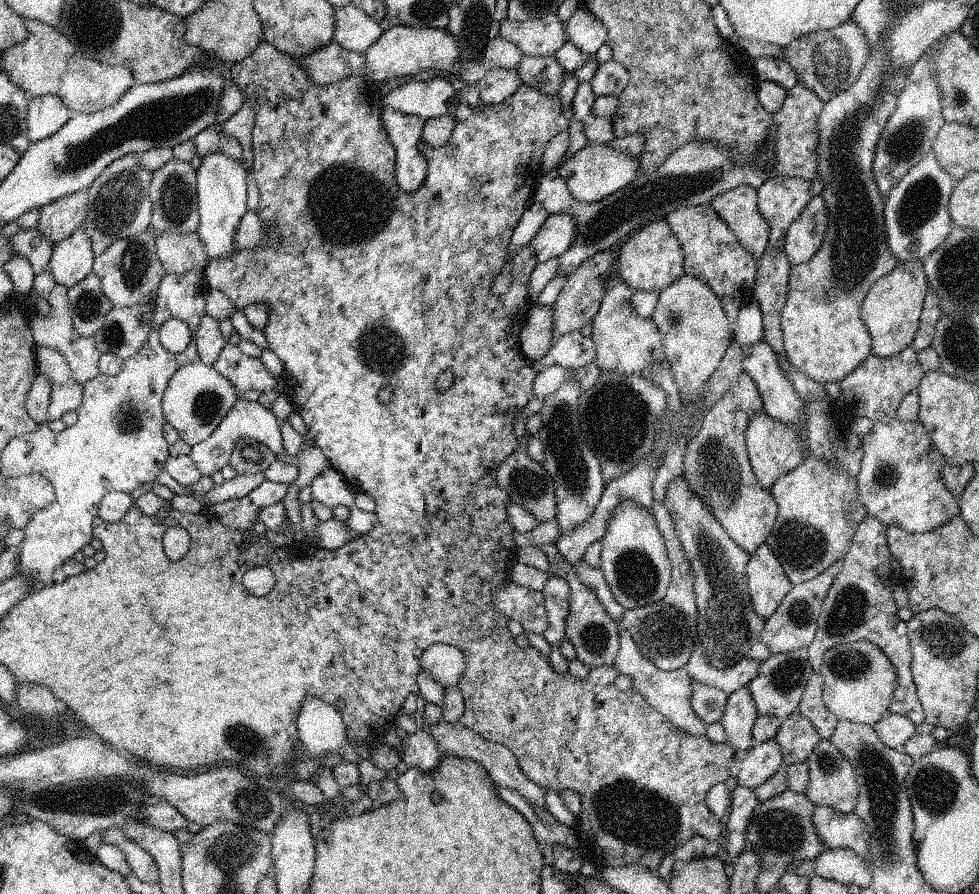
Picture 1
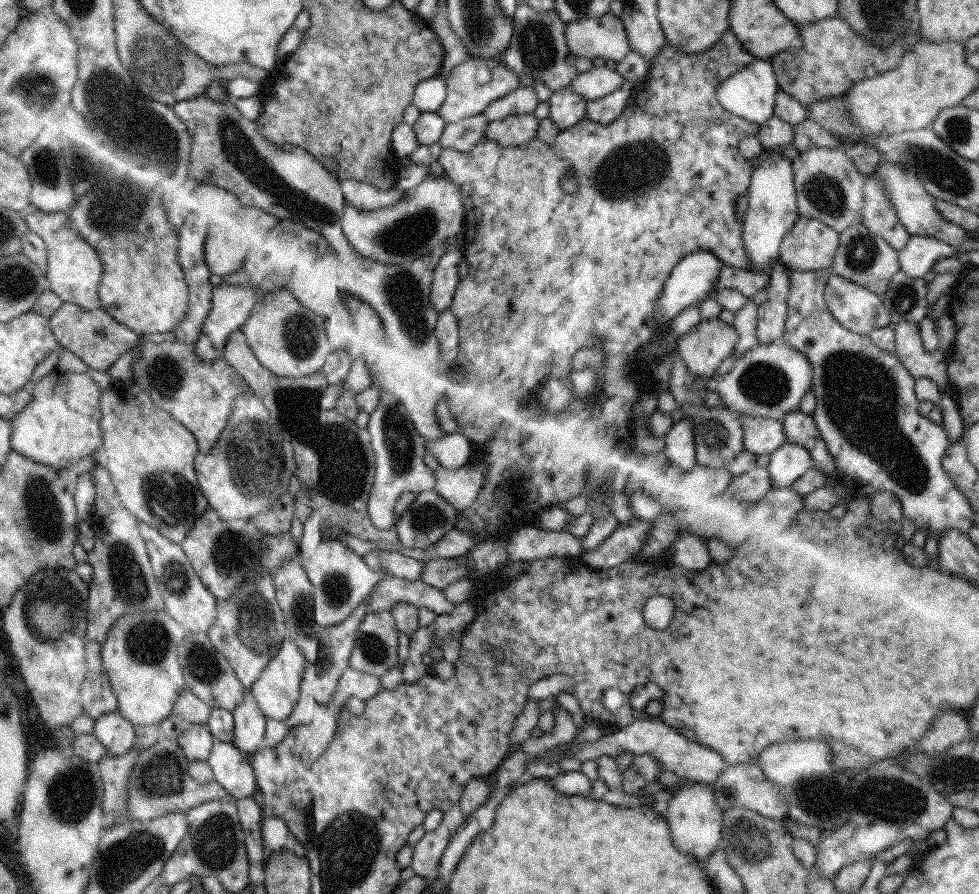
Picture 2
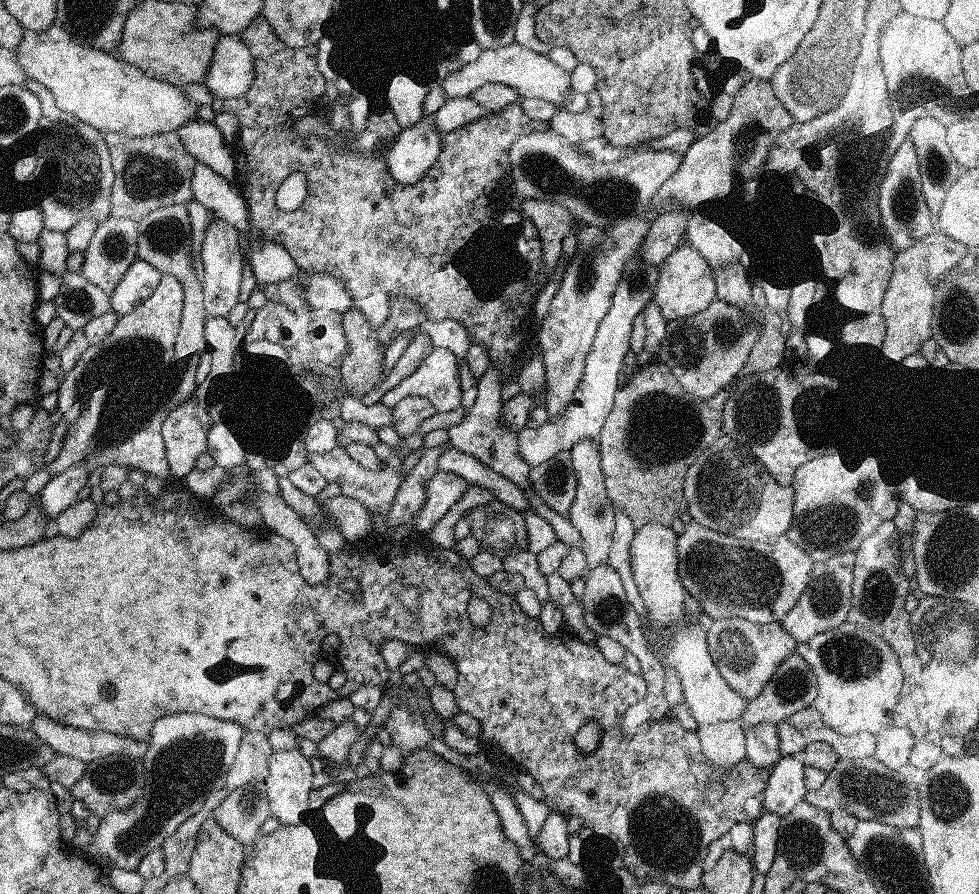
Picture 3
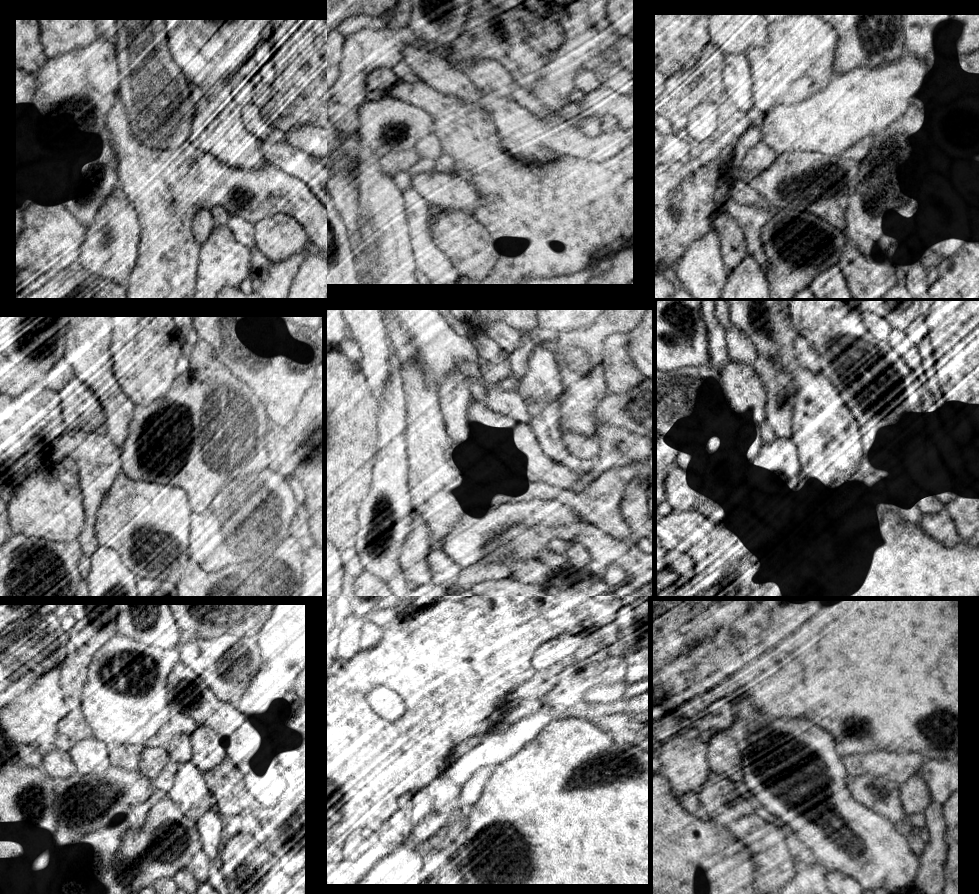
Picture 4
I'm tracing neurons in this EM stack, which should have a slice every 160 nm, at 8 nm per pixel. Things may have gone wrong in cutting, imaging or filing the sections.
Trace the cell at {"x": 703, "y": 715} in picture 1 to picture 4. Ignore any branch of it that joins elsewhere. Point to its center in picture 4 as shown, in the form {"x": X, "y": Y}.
{"x": 288, "y": 639}

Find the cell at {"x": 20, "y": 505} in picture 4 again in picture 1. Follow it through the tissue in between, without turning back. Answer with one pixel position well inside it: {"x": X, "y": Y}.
{"x": 900, "y": 478}

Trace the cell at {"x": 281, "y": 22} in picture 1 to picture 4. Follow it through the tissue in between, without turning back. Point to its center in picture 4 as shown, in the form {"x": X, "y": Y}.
{"x": 671, "y": 35}

